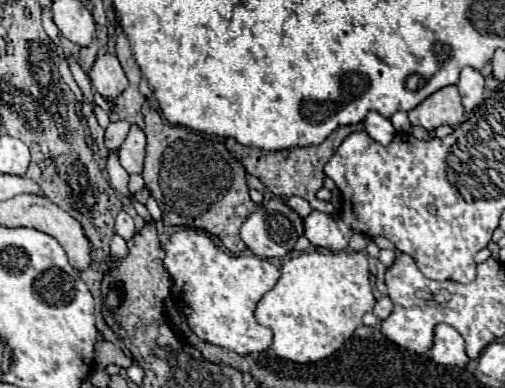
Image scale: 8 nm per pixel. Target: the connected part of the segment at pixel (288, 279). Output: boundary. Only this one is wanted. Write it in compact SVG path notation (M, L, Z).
M314 250L290 258L280 268L280 280L262 296L254 316L258 324L272 328L272 348L280 358L308 364L328 358L354 334L362 316L372 312L374 294L370 288L368 254L352 250Z

